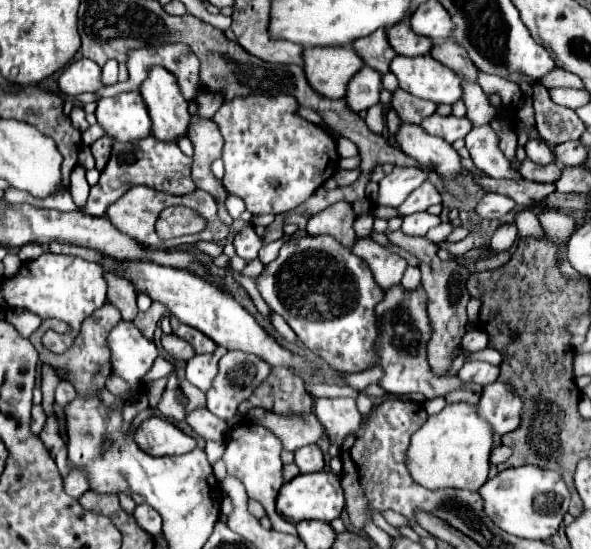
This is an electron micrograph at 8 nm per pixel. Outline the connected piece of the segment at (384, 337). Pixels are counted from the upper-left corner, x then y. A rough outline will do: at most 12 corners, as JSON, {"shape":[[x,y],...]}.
{"shape":[[422,284],[376,304],[378,384],[394,394],[480,392],[430,372],[432,324]]}

